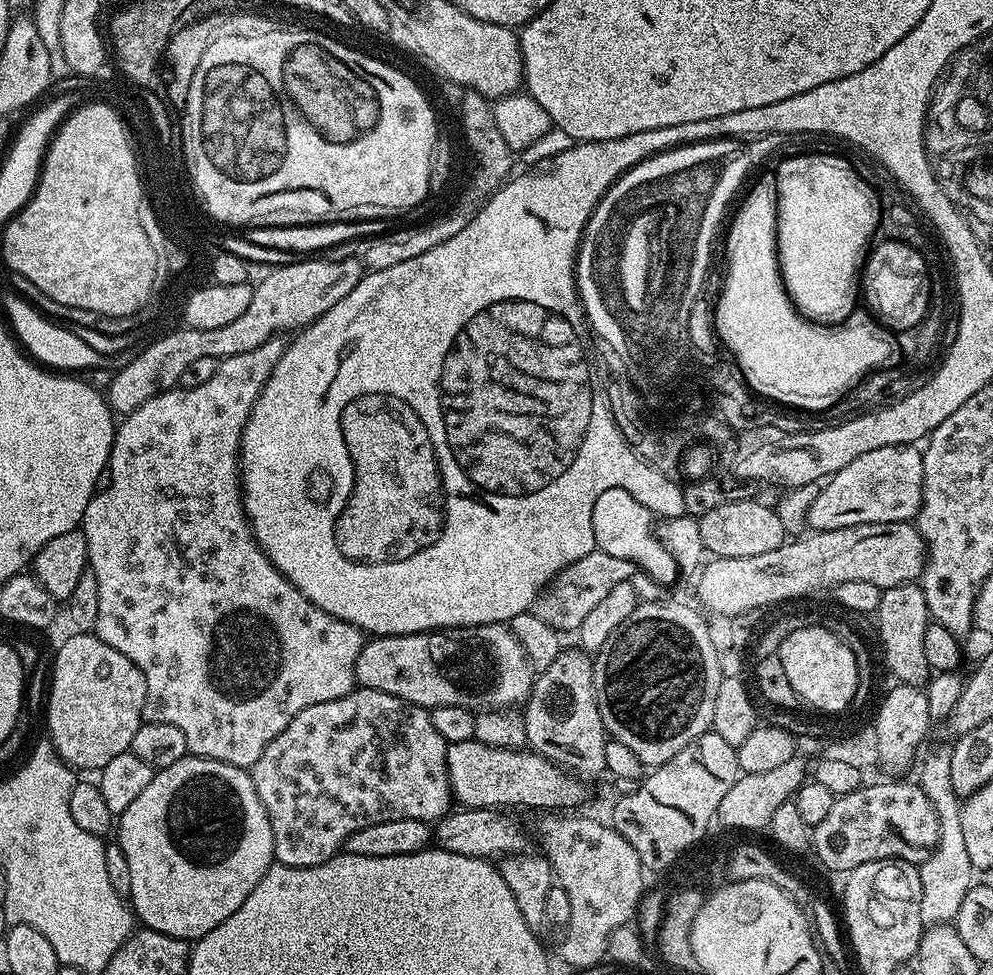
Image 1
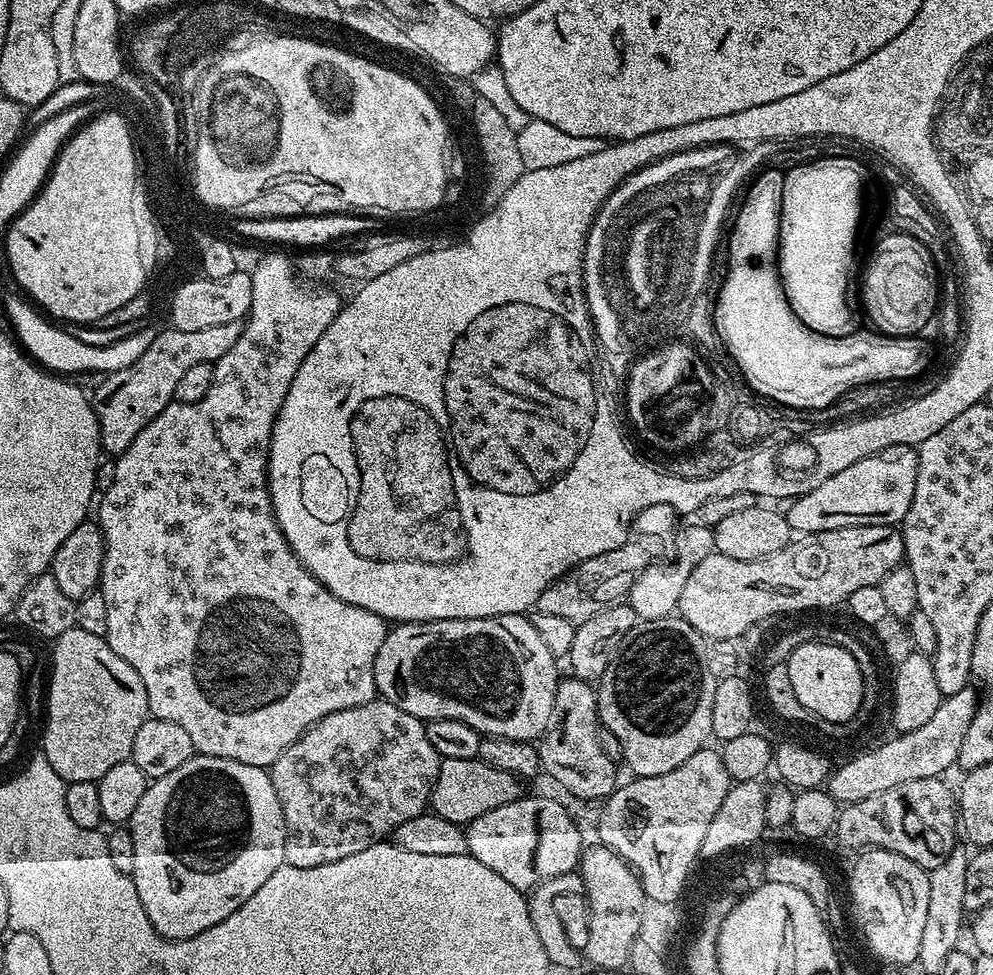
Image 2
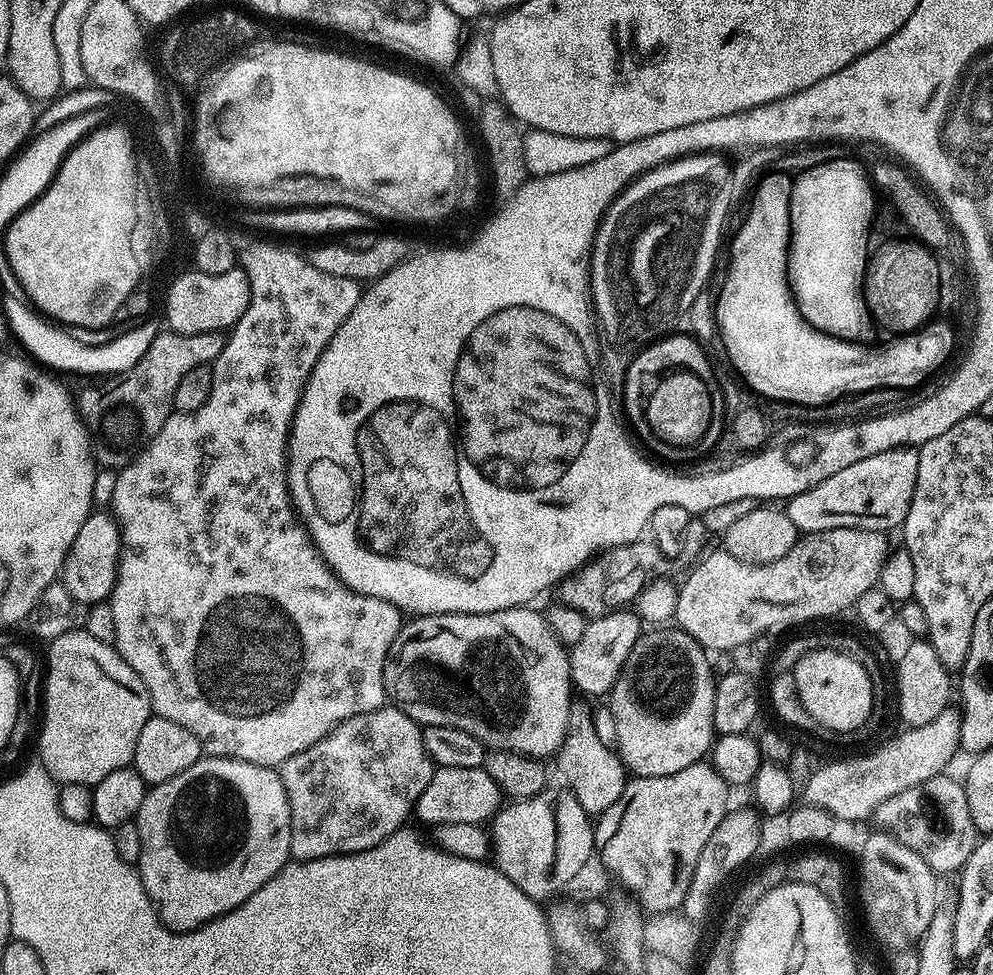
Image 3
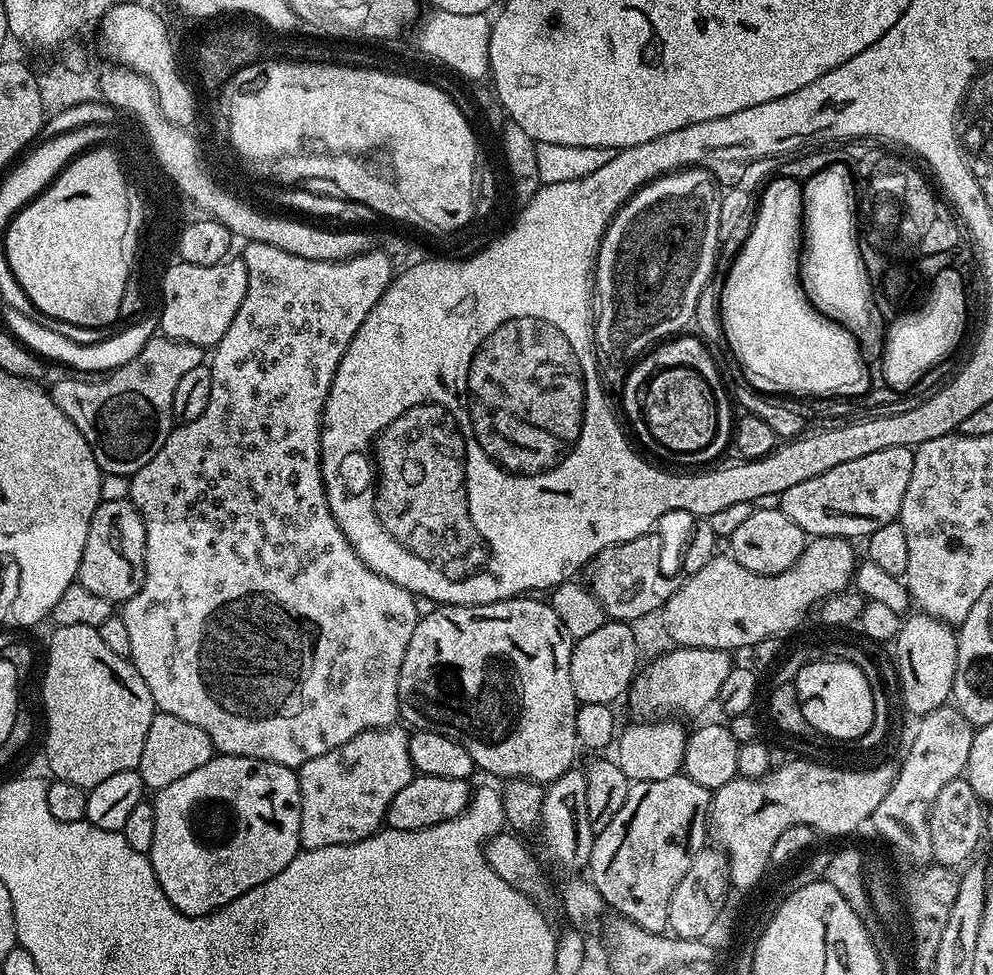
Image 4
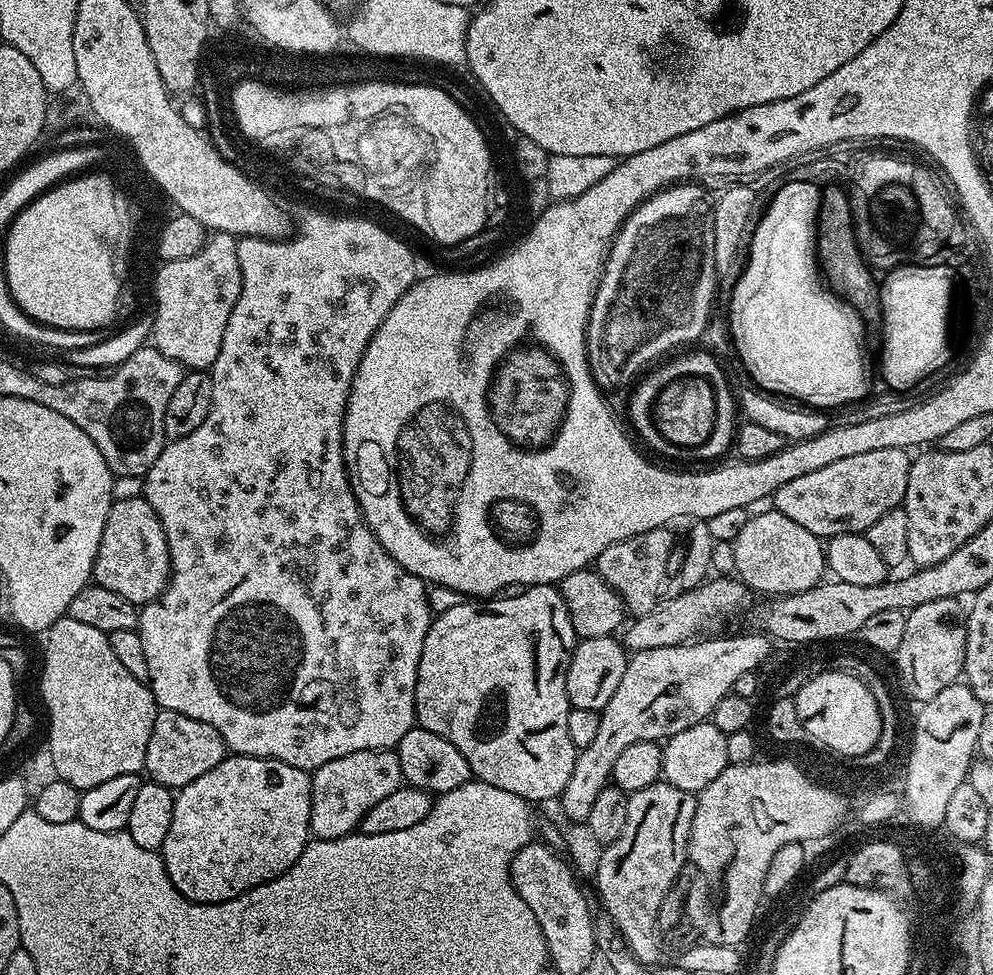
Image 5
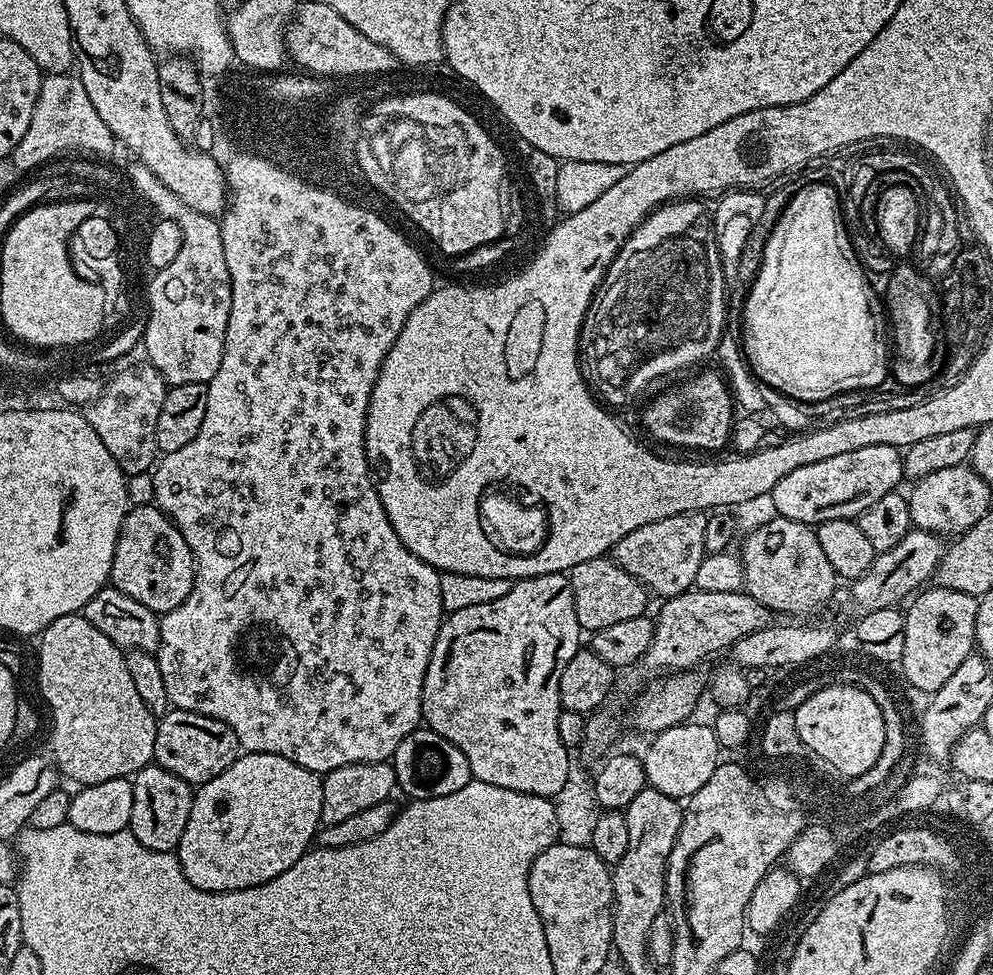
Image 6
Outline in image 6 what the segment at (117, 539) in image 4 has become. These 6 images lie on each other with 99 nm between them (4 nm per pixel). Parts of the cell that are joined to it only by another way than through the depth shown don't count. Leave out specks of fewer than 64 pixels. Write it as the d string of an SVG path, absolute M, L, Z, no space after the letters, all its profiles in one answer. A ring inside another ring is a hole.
M155 503L129 507L114 546L111 587L130 594L134 602L142 602L151 612L163 614L182 606L194 586L196 563L192 548L186 546L175 524Z

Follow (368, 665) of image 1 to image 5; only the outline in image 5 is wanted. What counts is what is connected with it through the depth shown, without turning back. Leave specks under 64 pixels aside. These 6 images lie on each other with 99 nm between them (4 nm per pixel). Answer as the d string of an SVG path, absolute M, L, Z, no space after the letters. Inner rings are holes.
M533 584L525 587L517 596L508 596L512 594L504 594L499 598L472 598L467 602L460 602L464 604L452 604L444 613L437 615L426 634L426 642L422 642L422 656L418 658L418 670L416 678L416 689L414 690L414 706L416 707L416 724L421 728L430 730L434 734L438 734L442 738L446 738L446 742L450 742L454 746L458 746L458 750L462 754L462 758L466 758L466 762L470 766L473 777L482 782L486 782L490 786L498 786L498 790L510 790L510 794L522 797L523 800L535 802L535 800L552 800L555 798L563 797L566 790L566 782L570 782L570 778L574 774L574 762L576 761L576 753L578 749L574 746L574 742L570 742L570 734L566 727L566 718L568 717L568 709L570 707L568 702L568 695L566 694L566 670L568 663L572 657L572 651L575 650L578 638L574 634L574 626L570 622L570 614L566 610L566 602L562 602L562 594L556 584Z

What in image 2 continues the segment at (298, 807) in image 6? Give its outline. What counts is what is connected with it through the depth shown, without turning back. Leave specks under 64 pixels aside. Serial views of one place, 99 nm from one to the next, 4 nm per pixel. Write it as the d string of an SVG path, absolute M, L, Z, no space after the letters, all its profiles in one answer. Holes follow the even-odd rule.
M193 754L186 762L182 762L182 766L178 766L178 770L170 770L170 774L152 780L126 826L134 838L134 870L130 874L132 881L138 890L138 898L142 898L142 906L146 906L146 918L150 918L154 930L166 940L194 938L194 934L202 934L202 930L210 930L210 926L218 926L222 918L230 918L230 914L234 914L234 910L238 910L238 906L242 906L242 902L246 902L246 898L253 896L254 890L258 890L258 886L262 886L262 882L266 882L270 874L274 874L274 870L284 865L286 818L282 814L282 802L278 802L278 794L274 794L271 775L258 766L246 766L242 762L234 762L226 758Z

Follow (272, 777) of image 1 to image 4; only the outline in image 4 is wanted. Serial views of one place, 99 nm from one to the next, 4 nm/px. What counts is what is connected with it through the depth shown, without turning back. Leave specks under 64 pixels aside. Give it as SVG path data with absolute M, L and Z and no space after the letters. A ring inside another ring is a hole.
M400 726L366 730L302 765L298 770L302 798L301 849L362 842L381 831L394 794L410 783L414 775L409 733L403 730Z

